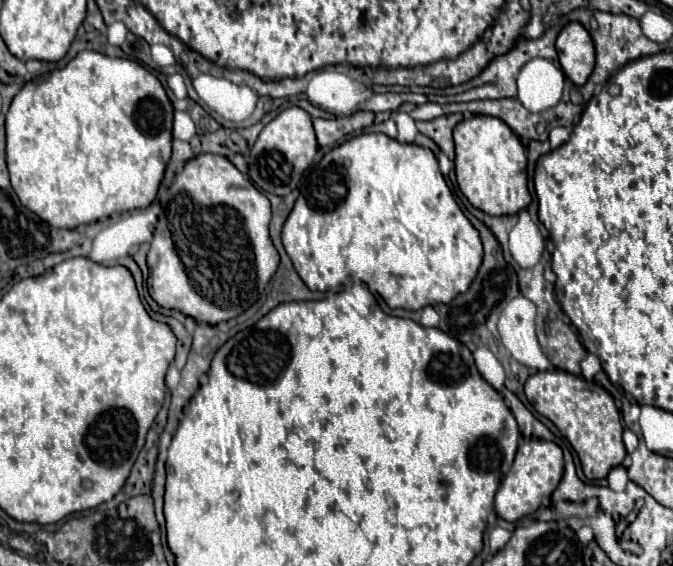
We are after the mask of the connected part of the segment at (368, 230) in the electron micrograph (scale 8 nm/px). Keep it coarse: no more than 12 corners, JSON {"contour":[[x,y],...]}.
{"contour":[[352,137],[282,229],[300,279],[468,291],[482,241],[432,151]]}

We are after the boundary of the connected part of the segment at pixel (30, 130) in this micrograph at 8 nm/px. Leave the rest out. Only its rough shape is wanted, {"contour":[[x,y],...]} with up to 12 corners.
{"contour":[[80,51],[6,113],[24,207],[58,229],[148,207],[172,103]]}

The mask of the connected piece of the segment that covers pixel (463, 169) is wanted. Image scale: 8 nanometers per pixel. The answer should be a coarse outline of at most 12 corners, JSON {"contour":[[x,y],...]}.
{"contour":[[484,115],[454,129],[456,181],[472,207],[528,207],[526,149]]}

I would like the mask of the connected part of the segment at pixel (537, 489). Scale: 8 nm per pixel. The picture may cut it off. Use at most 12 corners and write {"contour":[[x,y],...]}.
{"contour":[[524,441],[496,493],[496,513],[534,513],[564,473],[562,449]]}

